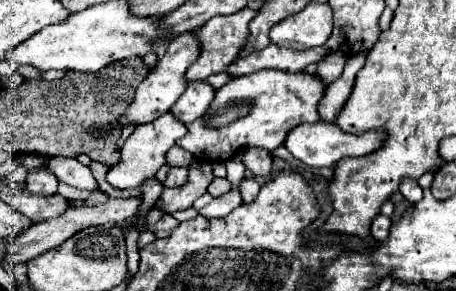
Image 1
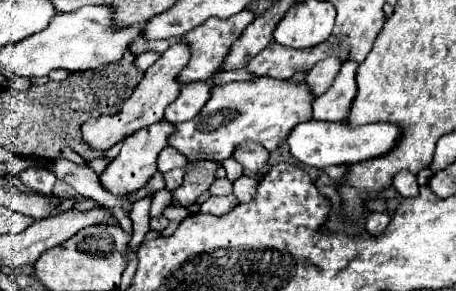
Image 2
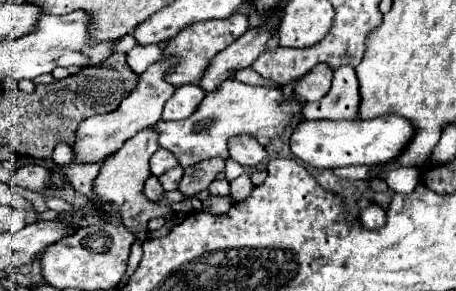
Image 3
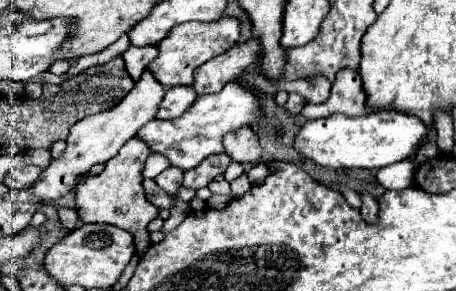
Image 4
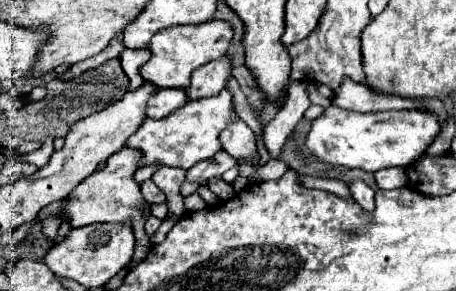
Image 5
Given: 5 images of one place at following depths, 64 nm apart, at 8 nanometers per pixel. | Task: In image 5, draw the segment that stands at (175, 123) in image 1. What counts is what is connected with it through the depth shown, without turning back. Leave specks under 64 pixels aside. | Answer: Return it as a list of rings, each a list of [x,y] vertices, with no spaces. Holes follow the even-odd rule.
[[[122,148],[120,152],[116,152],[114,156],[108,158],[106,166],[102,170],[92,172],[92,176],[88,176],[86,180],[82,180],[68,196],[64,210],[60,212],[60,218],[68,216],[72,228],[78,226],[88,226],[88,224],[96,224],[96,222],[114,222],[114,224],[130,224],[136,236],[136,250],[134,250],[134,258],[132,258],[132,266],[140,264],[144,260],[144,256],[150,250],[150,240],[148,234],[144,230],[146,220],[152,216],[150,214],[150,204],[144,200],[142,192],[140,192],[140,184],[134,180],[134,172],[140,168],[142,164],[142,152],[140,148]]]

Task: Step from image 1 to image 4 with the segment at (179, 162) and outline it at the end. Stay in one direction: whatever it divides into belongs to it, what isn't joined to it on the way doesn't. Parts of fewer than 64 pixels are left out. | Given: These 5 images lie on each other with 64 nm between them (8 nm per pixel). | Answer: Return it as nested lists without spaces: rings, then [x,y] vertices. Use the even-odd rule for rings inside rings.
[[[150,154],[150,158],[146,160],[146,166],[144,166],[144,176],[148,176],[148,178],[158,176],[168,166],[170,166],[170,160],[164,154]]]

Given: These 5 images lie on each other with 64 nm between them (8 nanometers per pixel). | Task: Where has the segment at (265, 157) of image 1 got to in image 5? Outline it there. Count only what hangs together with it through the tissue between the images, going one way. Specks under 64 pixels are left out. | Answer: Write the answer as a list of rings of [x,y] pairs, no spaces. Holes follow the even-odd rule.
[[[244,122],[230,124],[220,134],[220,142],[222,142],[222,148],[236,160],[248,160],[258,154],[256,134]]]

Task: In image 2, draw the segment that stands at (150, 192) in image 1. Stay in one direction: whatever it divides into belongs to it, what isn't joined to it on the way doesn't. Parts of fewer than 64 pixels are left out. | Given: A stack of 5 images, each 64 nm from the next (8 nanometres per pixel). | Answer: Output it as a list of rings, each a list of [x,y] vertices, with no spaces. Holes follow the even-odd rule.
[[[154,194],[144,196],[142,200],[134,202],[134,206],[132,206],[130,218],[132,218],[132,222],[134,222],[134,234],[132,234],[130,244],[132,244],[132,250],[134,250],[134,252],[136,252],[138,246],[142,244],[146,232],[150,230],[150,204],[152,204],[152,198],[154,198]]]

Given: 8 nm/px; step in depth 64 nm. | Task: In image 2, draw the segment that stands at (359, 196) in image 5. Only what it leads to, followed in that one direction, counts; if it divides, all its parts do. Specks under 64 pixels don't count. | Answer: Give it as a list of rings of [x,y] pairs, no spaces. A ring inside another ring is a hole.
[[[370,212],[370,214],[366,216],[366,230],[368,230],[372,236],[380,236],[388,224],[390,224],[390,214]]]

